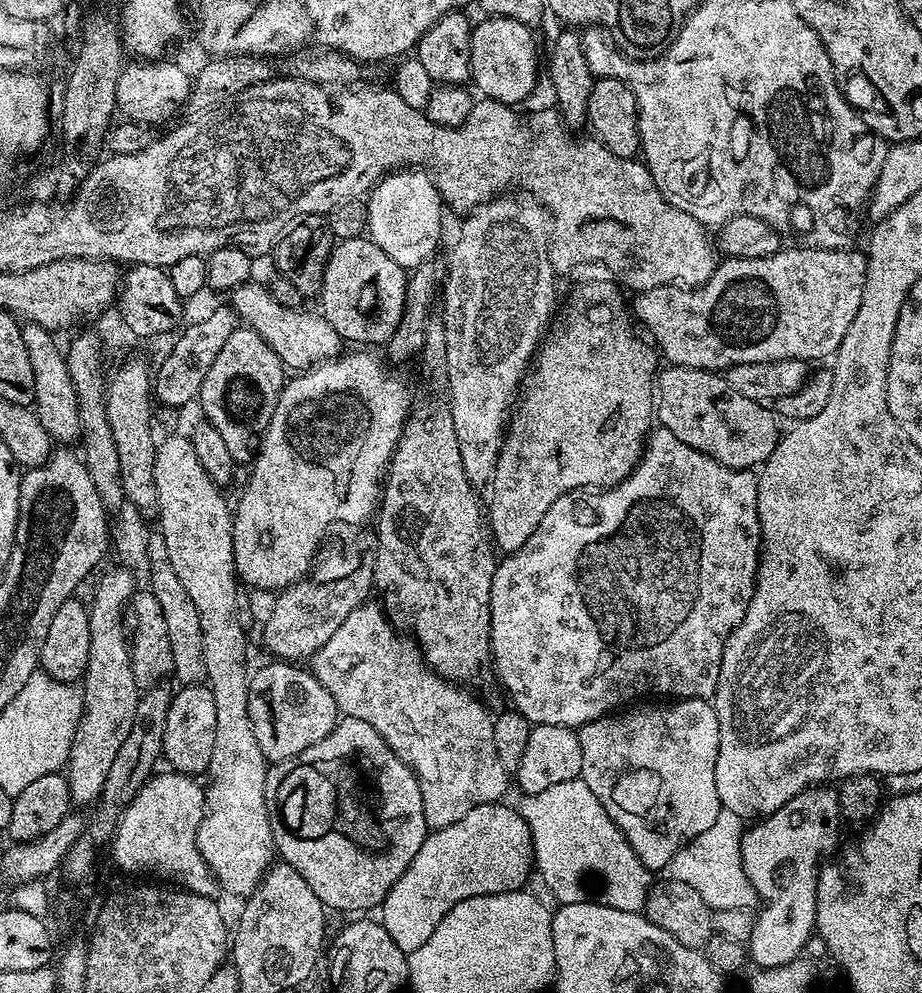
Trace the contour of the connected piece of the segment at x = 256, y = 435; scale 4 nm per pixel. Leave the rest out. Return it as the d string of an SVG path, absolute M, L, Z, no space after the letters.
M237 327L236 332L226 338L226 346L218 350L218 358L214 358L214 366L210 366L206 382L202 382L198 405L204 411L201 412L203 419L209 420L214 430L222 434L237 462L251 461L259 452L260 441L268 429L285 383L283 362L253 328Z

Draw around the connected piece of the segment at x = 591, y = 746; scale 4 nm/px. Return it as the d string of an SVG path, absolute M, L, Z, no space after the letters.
M676 700L675 702L661 704L664 704L661 708L636 708L640 706L632 706L627 710L620 710L615 714L609 714L594 722L584 724L578 730L580 745L582 746L580 776L586 782L586 786L590 786L590 790L594 790L594 798L598 798L598 802L602 802L606 814L610 814L612 821L620 827L620 833L630 842L634 854L638 854L638 858L650 870L667 869L671 865L676 851L688 841L693 840L698 834L702 834L702 830L707 830L722 810L718 798L718 786L714 782L714 770L716 769L718 746L720 745L720 731L718 730L715 707L708 700Z

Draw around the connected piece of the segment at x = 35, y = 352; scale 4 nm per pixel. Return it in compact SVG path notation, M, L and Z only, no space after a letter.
M25 323L21 327L22 342L26 342L26 354L30 354L30 366L34 369L34 405L42 426L52 435L53 441L75 440L80 437L80 403L74 382L70 378L68 358L63 347L56 345L51 331L37 324Z

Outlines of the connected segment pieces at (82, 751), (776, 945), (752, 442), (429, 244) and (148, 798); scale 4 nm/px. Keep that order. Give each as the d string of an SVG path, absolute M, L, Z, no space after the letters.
M125 566L112 568L96 584L96 593L90 599L88 617L90 618L90 654L86 675L82 680L84 698L84 716L80 719L78 730L74 734L74 742L70 746L70 754L66 765L68 789L75 805L95 803L102 794L110 766L118 755L127 734L134 723L135 711L142 695L142 689L134 682L132 673L132 649L130 647L130 628L126 623L126 605L131 601L138 588L138 580L131 569Z
M809 786L794 798L790 798L790 802L786 802L786 806L757 819L753 823L757 824L753 828L751 825L745 831L740 847L742 866L754 886L759 903L765 904L764 909L761 907L755 913L752 921L752 934L746 941L746 951L751 963L753 965L756 963L757 969L777 968L790 963L803 953L800 951L807 946L808 939L811 936L813 939L816 932L818 869L825 858L831 857L837 851L835 848L836 843L840 840L840 822L842 823L842 815L837 789L832 786Z
M677 364L665 369L656 378L654 392L658 399L654 404L654 416L659 427L668 428L678 442L686 442L694 450L731 468L756 470L774 454L782 428L771 407L738 394L721 373Z
M396 170L385 175L372 189L366 200L368 206L367 235L398 266L406 270L420 267L429 259L440 240L440 192L424 170Z
M175 770L160 774L145 782L121 814L116 834L110 841L112 860L124 872L149 872L161 876L164 879L161 881L175 882L181 889L199 896L215 897L216 878L198 850L198 826L204 817L201 781Z

